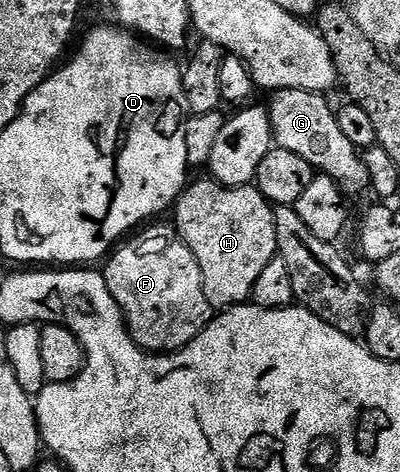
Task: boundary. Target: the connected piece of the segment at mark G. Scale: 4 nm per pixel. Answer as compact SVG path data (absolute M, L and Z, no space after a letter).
M287 89L274 92L270 99L267 110L276 146L303 157L316 172L335 180L346 196L352 197L368 190L369 178L364 160L340 131L336 110L333 105L329 105L324 94Z

